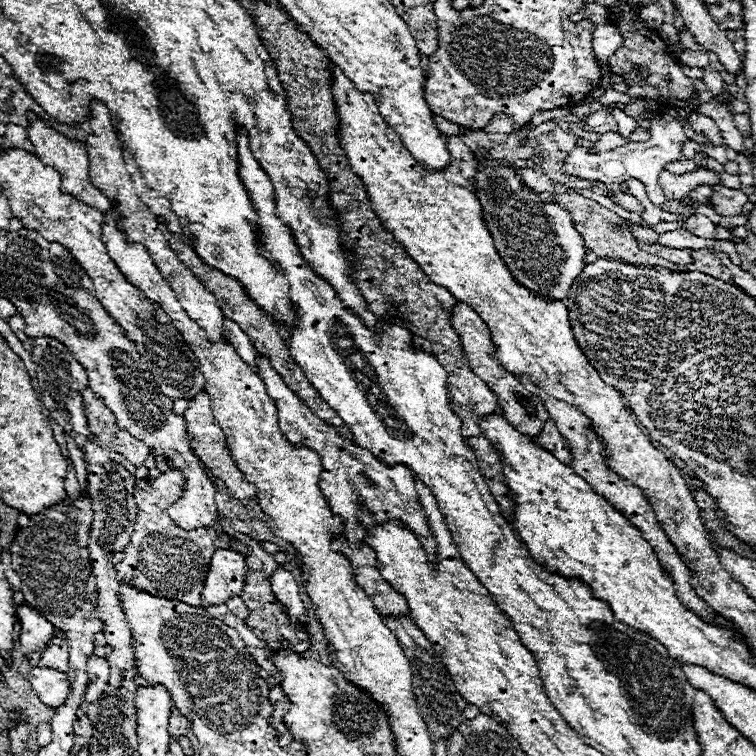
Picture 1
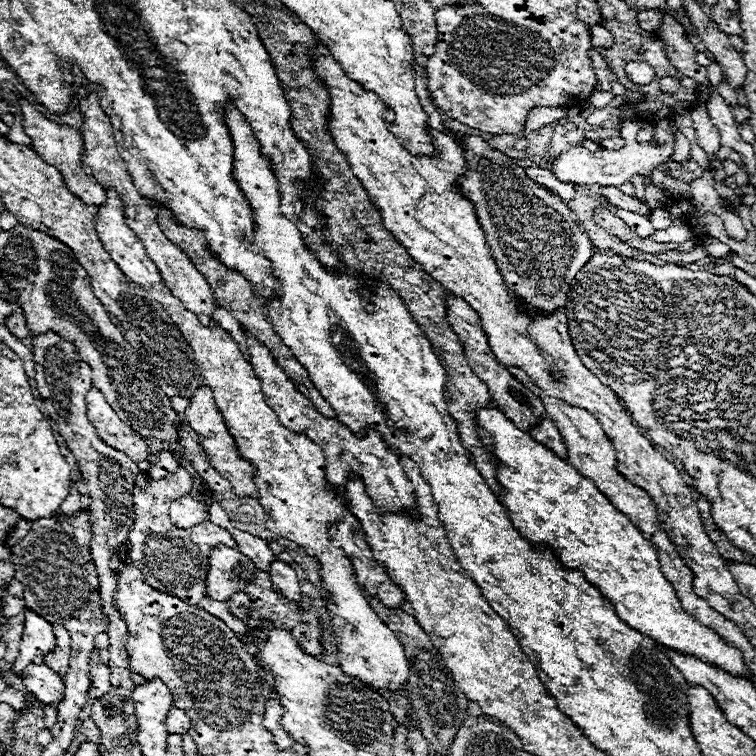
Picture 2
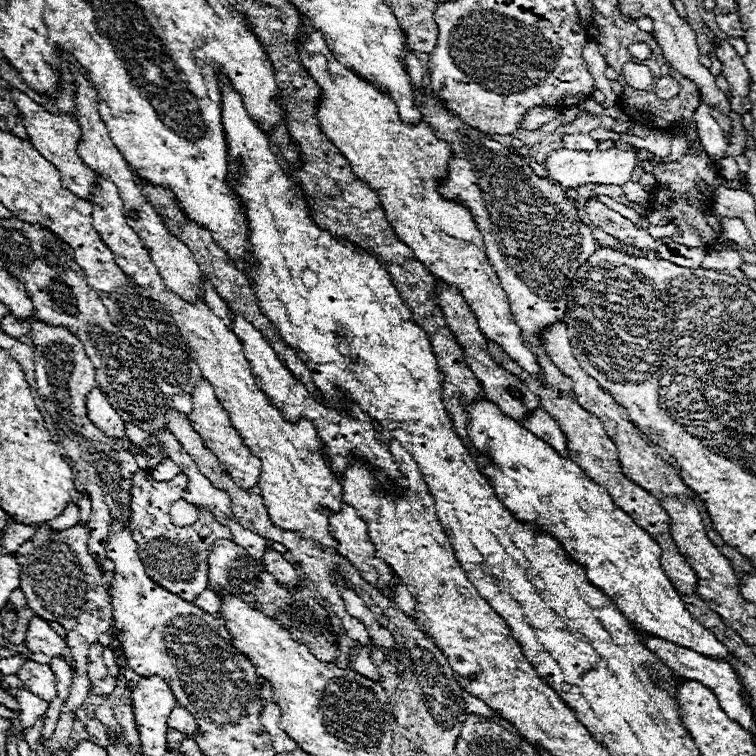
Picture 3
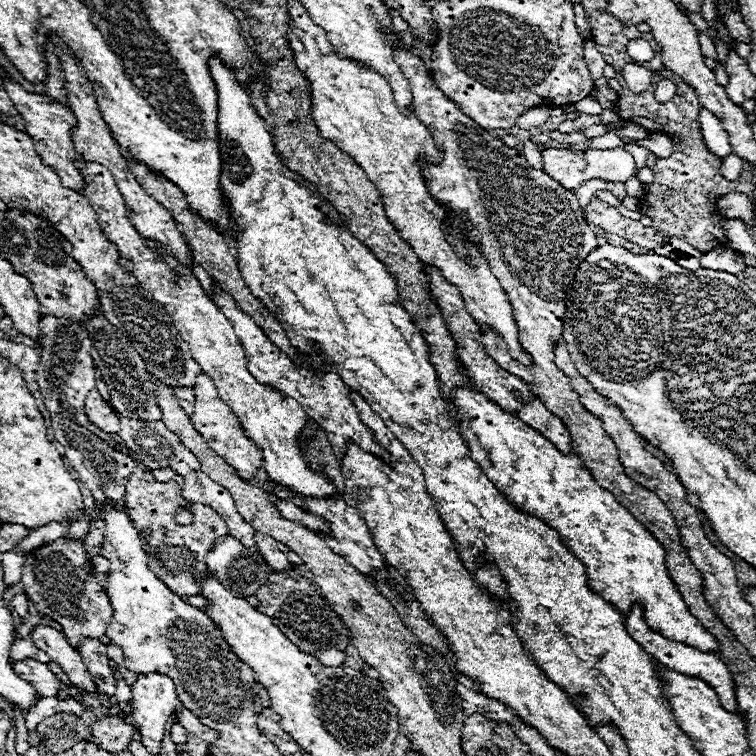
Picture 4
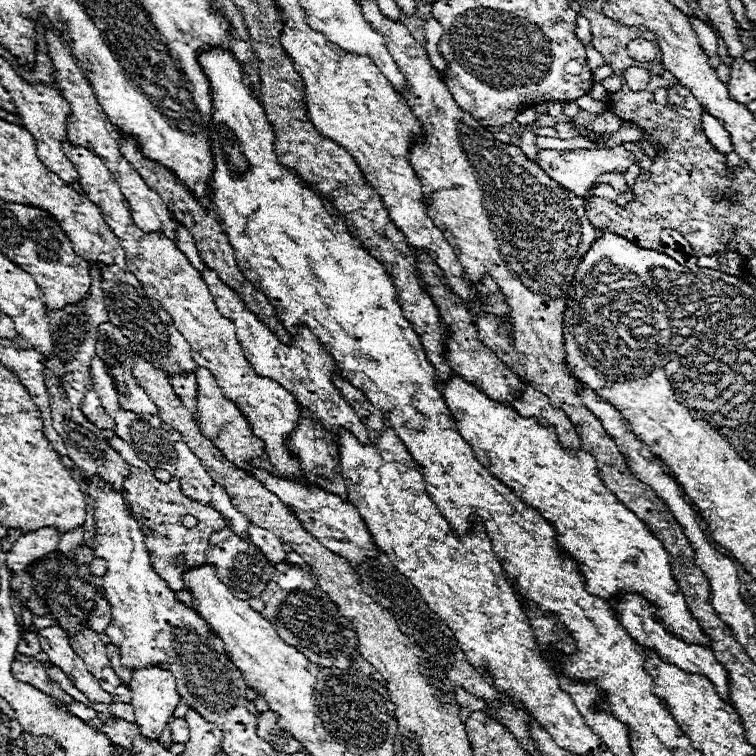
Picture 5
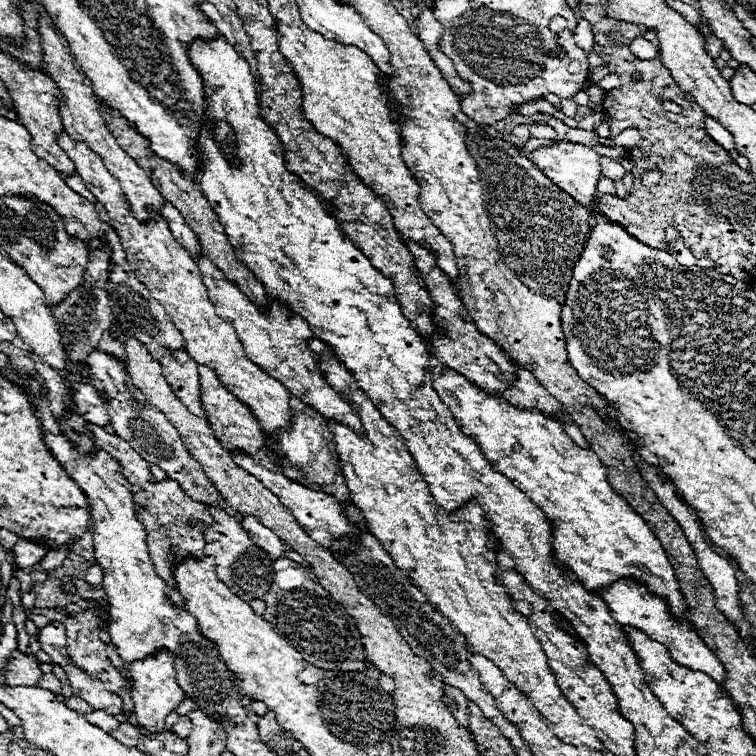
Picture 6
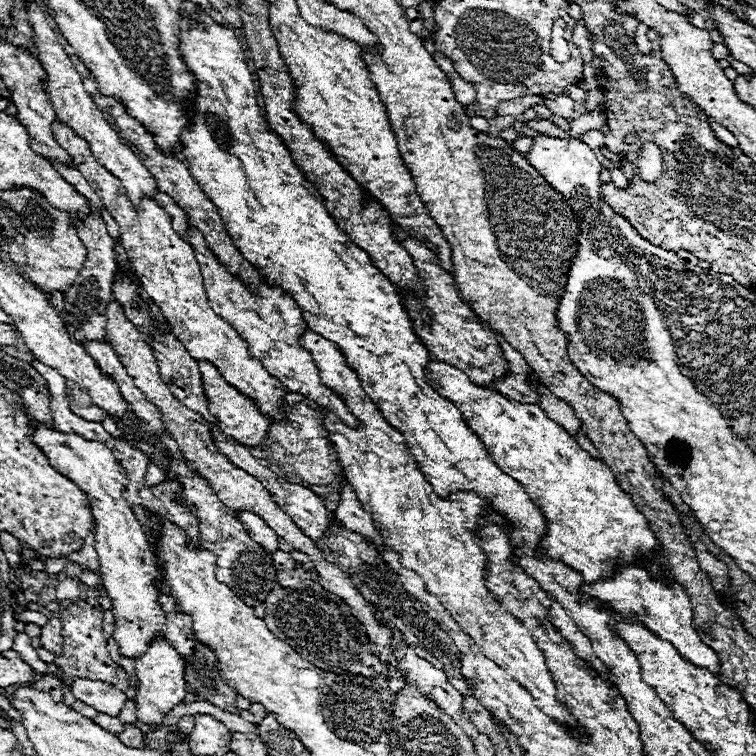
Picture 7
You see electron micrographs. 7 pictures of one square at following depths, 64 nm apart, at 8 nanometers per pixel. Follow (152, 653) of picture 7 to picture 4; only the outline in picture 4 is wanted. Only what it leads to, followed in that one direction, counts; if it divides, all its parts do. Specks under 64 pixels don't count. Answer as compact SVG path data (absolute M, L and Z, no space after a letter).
M148 672L148 674L138 674L136 682L130 686L132 688L132 724L138 728L140 736L144 738L142 744L146 744L146 748L150 748L150 752L160 752L162 746L162 736L166 730L166 724L170 722L170 716L174 714L174 710L178 708L180 700L176 696L176 686L174 682L160 674L160 672Z

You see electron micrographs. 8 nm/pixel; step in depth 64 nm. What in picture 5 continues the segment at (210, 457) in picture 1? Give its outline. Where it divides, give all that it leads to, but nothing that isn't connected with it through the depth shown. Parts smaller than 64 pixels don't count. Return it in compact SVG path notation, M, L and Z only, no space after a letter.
M198 366L196 376L198 376L196 378L198 380L198 414L196 414L196 420L198 420L202 434L206 434L208 440L212 440L214 446L220 448L222 454L226 454L228 460L232 460L238 468L246 470L246 464L250 464L250 460L258 458L264 452L264 442L254 436L252 426L248 424L244 412L222 394L222 388L218 386L218 382L210 374L210 370Z

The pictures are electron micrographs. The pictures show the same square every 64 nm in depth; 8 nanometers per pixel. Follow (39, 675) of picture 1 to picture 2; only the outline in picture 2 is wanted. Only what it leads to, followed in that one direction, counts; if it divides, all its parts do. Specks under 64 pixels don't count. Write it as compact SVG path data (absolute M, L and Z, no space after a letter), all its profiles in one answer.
M28 664L22 670L22 676L26 690L30 690L36 696L36 700L40 700L42 704L52 704L62 700L64 682L46 664Z

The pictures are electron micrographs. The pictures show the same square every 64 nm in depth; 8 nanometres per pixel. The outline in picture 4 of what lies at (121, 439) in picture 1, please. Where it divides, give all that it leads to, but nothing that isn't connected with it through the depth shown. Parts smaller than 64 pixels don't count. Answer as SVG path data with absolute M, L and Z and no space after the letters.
M94 390L86 396L86 402L84 402L84 408L86 408L86 416L88 420L92 420L98 428L102 428L104 432L108 434L116 434L120 430L120 422L116 418L116 414L112 414L110 406L102 400L102 396Z

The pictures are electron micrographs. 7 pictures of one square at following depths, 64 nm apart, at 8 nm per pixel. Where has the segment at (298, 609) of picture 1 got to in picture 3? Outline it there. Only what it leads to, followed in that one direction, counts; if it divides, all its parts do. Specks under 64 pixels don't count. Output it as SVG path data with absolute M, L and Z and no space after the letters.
M268 548L268 550L264 552L264 564L266 564L266 570L276 576L278 582L288 584L288 586L296 586L296 584L298 584L296 568L294 568L280 552Z

